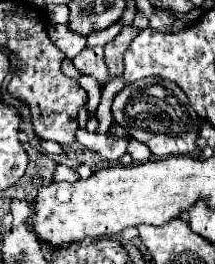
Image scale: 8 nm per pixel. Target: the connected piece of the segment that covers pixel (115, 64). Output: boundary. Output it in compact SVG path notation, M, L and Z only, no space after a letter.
M124 26L120 30L120 34L108 42L104 46L104 58L106 58L106 64L108 64L108 70L110 70L110 76L120 76L120 72L124 70L124 52L128 50L130 42L134 40L134 36L138 34L140 30L134 28L134 26Z

